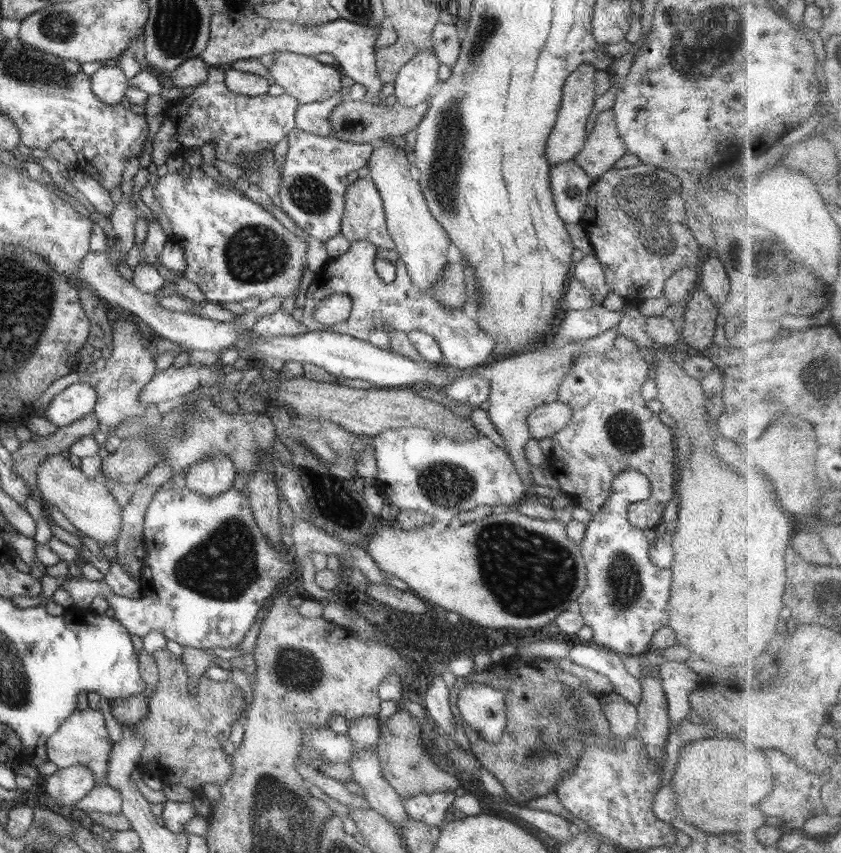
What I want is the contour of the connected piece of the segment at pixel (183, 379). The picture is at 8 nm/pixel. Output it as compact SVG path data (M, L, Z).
M196 364L176 368L174 365L168 369L156 372L152 380L140 391L142 406L158 404L166 400L178 400L182 396L189 396L200 384L201 377Z

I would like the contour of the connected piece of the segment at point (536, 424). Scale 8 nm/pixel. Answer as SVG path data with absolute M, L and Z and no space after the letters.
M558 400L542 405L528 414L527 430L534 440L550 438L572 419L572 408Z

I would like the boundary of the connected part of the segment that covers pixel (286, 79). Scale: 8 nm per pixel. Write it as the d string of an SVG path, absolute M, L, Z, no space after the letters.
M282 52L280 54L268 54L258 58L260 62L268 69L271 78L271 84L281 86L286 93L298 99L299 104L310 104L312 102L322 102L330 97L336 97L336 93L340 93L343 88L341 84L342 73L337 65L326 65L318 62L317 57L307 57L300 54L292 54L290 52Z

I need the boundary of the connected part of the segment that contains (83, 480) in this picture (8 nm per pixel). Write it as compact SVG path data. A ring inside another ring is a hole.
M51 454L36 467L37 485L47 508L60 510L62 514L78 529L97 543L106 546L114 545L120 536L120 506L111 494L111 488L104 482L98 483L86 476L80 467L73 466L68 458Z

